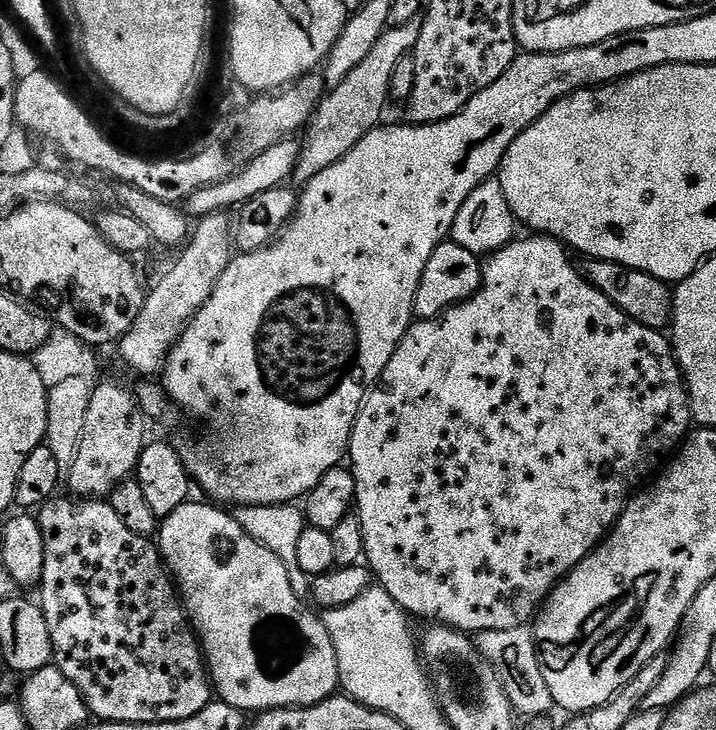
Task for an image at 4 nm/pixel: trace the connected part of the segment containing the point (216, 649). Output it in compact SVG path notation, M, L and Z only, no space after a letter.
M204 503L208 504L183 504L174 514L163 517L158 547L200 641L215 695L245 714L269 712L272 708L309 708L337 695L340 675L334 642L330 642L323 619L311 607L308 609L300 601L301 593L290 586L290 574L286 574L278 554L250 538L238 526L235 515L227 516L227 511L215 503Z

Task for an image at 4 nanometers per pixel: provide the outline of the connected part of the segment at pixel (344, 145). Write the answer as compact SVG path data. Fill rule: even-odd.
M414 19L410 22L402 22L402 26L385 28L378 38L378 42L374 42L374 50L370 50L370 54L366 54L366 58L362 58L362 62L358 62L358 66L354 66L354 70L350 70L350 74L346 74L346 78L342 78L342 82L338 82L320 101L302 136L300 157L294 173L297 185L307 184L319 172L326 170L326 166L334 166L334 162L338 162L346 154L350 154L350 150L354 150L354 146L358 146L358 142L362 142L362 138L366 138L366 134L381 127L383 120L380 119L384 116L384 107L390 104L388 91L390 90L390 78L394 78L394 66L398 66L398 62L404 56L415 53L416 49L421 47L420 23L419 19Z

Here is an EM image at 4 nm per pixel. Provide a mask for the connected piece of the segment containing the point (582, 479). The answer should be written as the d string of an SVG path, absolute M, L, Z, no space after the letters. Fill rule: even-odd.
M528 234L525 240L520 239L513 239L511 244L506 245L505 248L499 248L497 252L491 253L483 261L484 281L480 283L479 290L469 300L464 300L461 304L455 304L452 308L447 308L442 315L435 316L433 320L417 319L409 327L408 332L400 339L400 344L394 350L394 354L390 358L386 370L381 374L378 383L364 397L364 402L360 405L356 425L352 431L350 445L350 467L356 479L354 512L362 522L364 560L374 577L375 583L384 588L386 594L390 594L390 598L394 598L394 602L398 602L398 606L403 608L409 617L421 616L424 620L432 620L428 622L435 622L437 625L446 628L454 628L456 631L465 634L479 634L490 630L514 630L515 628L525 627L539 613L544 601L548 598L548 593L568 573L574 571L595 550L597 544L612 531L633 493L661 467L660 460L665 459L664 461L667 461L681 447L682 441L689 435L694 424L692 407L688 404L688 388L684 384L684 375L680 373L680 364L676 361L676 354L672 350L669 337L663 331L647 328L638 322L634 322L634 318L630 318L622 310L618 310L618 306L614 306L614 302L610 302L610 298L606 298L606 294L599 292L588 281L588 277L584 275L579 267L575 268L572 265L572 260L568 257L570 255L569 249L561 244L559 240L555 240L553 236Z

